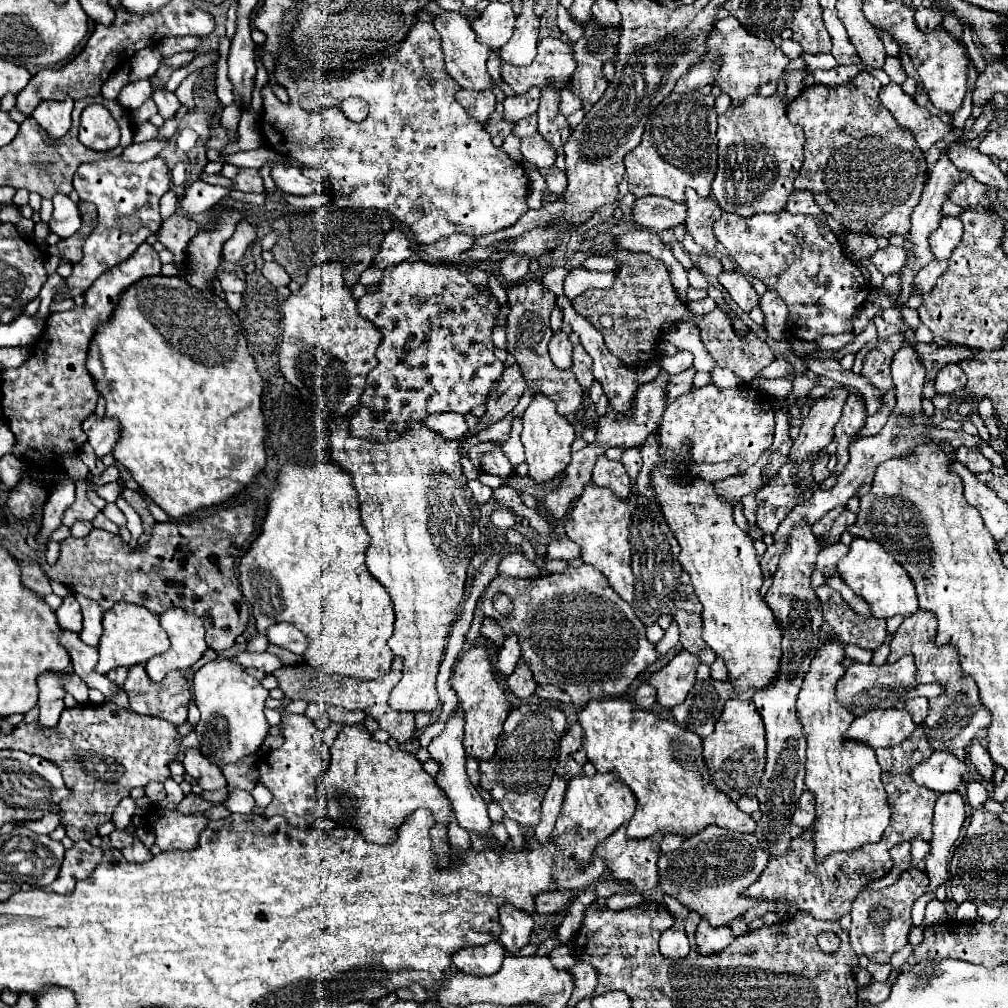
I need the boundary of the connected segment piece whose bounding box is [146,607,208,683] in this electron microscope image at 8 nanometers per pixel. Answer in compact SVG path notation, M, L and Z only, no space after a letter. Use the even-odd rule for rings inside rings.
M170 607L170 609L164 611L162 615L158 615L158 621L160 621L162 629L168 633L170 649L164 651L162 655L152 657L152 659L146 663L146 673L148 673L150 679L156 681L156 683L162 681L168 671L174 671L174 669L186 671L186 669L190 669L190 667L204 655L204 651L208 649L208 647L206 647L206 641L204 641L206 631L204 631L202 619L200 619L198 615L186 611L184 607Z

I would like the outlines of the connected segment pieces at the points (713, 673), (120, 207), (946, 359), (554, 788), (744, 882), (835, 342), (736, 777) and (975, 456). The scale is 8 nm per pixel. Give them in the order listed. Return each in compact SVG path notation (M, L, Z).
M716 659L712 665L710 665L710 677L714 681L724 681L728 679L728 671L726 671L726 665L722 663L722 659Z
M114 157L78 167L72 183L80 201L92 201L96 205L98 225L82 247L82 261L72 265L72 275L66 277L56 290L62 297L84 295L104 271L130 259L130 255L160 229L162 217L158 211L158 203L160 197L170 189L170 171L166 167L166 161L160 157L138 165Z
M916 343L914 345L918 359L922 361L924 369L926 369L926 379L934 381L936 373L948 365L948 363L960 363L962 359L972 357L972 351L966 347L958 347L958 345L950 345L950 347L938 347L936 343L926 345L926 343Z
M554 777L546 795L544 795L544 801L542 801L542 817L536 827L538 843L546 843L546 839L550 839L550 831L554 829L554 823L560 815L564 793L566 793L566 779Z
M708 827L702 835L680 845L680 849L662 855L658 859L658 887L676 897L688 911L696 911L710 927L728 925L740 917L746 909L758 903L746 903L740 897L742 889L748 889L768 863L766 851L758 847L758 839L748 833L736 833L728 829Z
M842 333L842 335L834 335L834 337L830 337L830 335L820 337L814 343L816 343L816 349L818 351L838 351L844 345L848 345L852 339L854 339L852 333Z
M740 699L726 701L714 733L702 741L702 747L712 779L722 793L730 795L732 801L738 801L742 795L756 793L758 779L762 777L766 761L766 749L764 749L766 739L764 739L762 717L752 701L740 701Z
M968 447L956 449L956 459L958 459L962 465L970 467L972 473L988 473L988 471L992 469L992 463L990 463L980 451L972 451L972 449L968 449Z

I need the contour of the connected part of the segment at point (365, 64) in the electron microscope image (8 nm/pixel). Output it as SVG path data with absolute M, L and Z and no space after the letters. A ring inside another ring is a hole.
M418 21L412 29L410 29L410 35L400 43L398 51L394 53L374 53L372 57L364 57L364 59L356 59L356 61L350 61L350 67L348 69L342 69L342 71L334 71L332 75L326 77L324 73L324 91L326 87L330 87L330 97L336 99L336 101L344 101L348 97L362 97L364 101L368 101L370 105L370 113L368 117L362 121L362 123L352 123L348 121L340 107L338 105L332 105L332 107L326 107L324 111L318 111L318 113L312 113L302 109L300 105L300 97L302 97L302 83L300 81L294 81L292 79L292 73L286 71L282 65L276 63L276 77L278 81L286 87L288 95L290 95L290 105L282 105L276 95L272 93L270 85L264 85L262 89L262 97L264 97L264 115L262 115L262 123L260 123L260 129L262 129L262 135L264 139L268 141L268 145L276 151L276 153L282 153L284 157L294 157L298 161L302 161L304 165L310 165L310 167L322 167L326 173L328 173L328 181L332 185L332 197L334 197L334 203L340 207L340 209L380 209L380 211L386 211L390 213L396 221L400 221L402 225L406 225L412 233L412 237L418 241L418 243L434 243L438 239L444 239L446 235L450 233L464 233L464 235L470 235L470 237L482 237L482 235L488 235L488 233L496 233L500 229L508 229L512 227L524 213L526 213L526 197L530 193L530 181L526 177L526 171L520 163L514 163L514 159L504 153L502 149L494 147L492 141L490 141L490 135L486 135L486 131L482 131L482 125L470 117L466 113L466 109L456 101L454 93L460 89L458 83L454 83L454 79L450 79L446 73L444 73L444 53L442 53L442 47L440 47L440 35L438 31L434 29L432 23L422 23ZM310 127L318 127L314 133L310 133ZM324 137L330 137L332 139L332 147L326 143L326 149L320 149L320 145L324 143Z

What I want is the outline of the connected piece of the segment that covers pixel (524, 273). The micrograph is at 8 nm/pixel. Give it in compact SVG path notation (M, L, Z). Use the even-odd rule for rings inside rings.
M510 255L510 259L504 259L500 263L500 281L504 279L508 283L504 287L512 287L524 281L528 277L528 265L530 265L530 259L518 259L516 255Z

